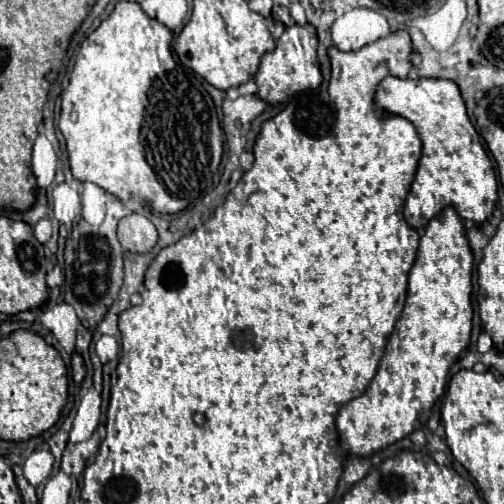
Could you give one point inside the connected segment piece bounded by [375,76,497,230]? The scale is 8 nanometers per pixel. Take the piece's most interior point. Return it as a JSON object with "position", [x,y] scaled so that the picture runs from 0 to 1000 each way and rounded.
{"position":[901,337]}

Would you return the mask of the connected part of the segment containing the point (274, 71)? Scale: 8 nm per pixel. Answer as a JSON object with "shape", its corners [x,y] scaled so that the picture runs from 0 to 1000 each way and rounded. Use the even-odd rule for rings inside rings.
{"shape":[[[573,52],[550,79],[550,95],[518,115],[506,147],[514,194],[530,206],[569,202],[581,187],[629,175],[637,167],[637,143],[629,131],[629,67],[621,52]]]}

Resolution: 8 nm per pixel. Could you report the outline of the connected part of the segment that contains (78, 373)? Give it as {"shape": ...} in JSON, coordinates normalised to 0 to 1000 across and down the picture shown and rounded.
{"shape":[[[153,698],[145,702],[145,714],[141,714],[141,746],[145,746],[145,758],[153,766],[161,766],[165,750],[169,750],[169,722],[165,722],[165,710]]]}

